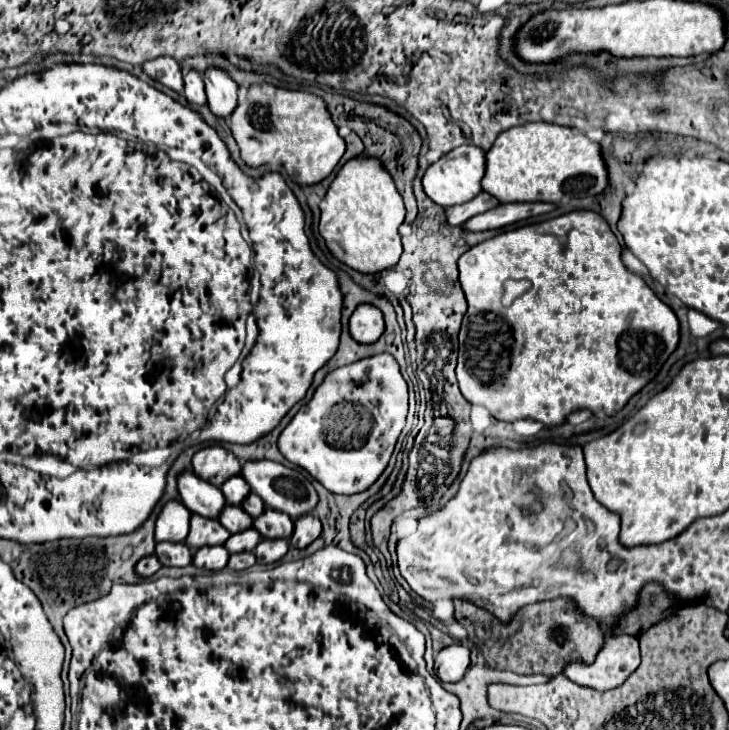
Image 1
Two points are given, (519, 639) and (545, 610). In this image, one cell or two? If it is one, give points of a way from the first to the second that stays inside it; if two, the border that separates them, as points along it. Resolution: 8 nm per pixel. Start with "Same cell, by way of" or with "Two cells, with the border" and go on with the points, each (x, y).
Same cell, by way of (541, 629)

